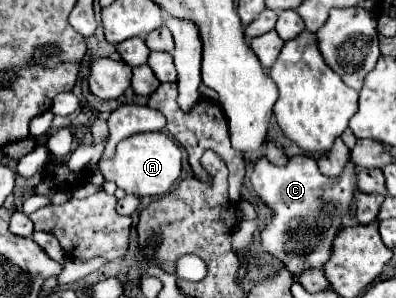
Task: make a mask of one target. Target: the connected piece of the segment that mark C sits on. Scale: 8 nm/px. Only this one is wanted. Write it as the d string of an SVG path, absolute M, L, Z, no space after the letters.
M261 154L251 174L251 182L263 202L275 212L261 232L263 248L271 256L277 256L295 276L307 268L321 268L329 260L331 242L341 228L341 216L349 210L353 198L353 162L339 178L331 180L319 172L317 162L309 156L295 156L289 158L287 166L277 166Z

